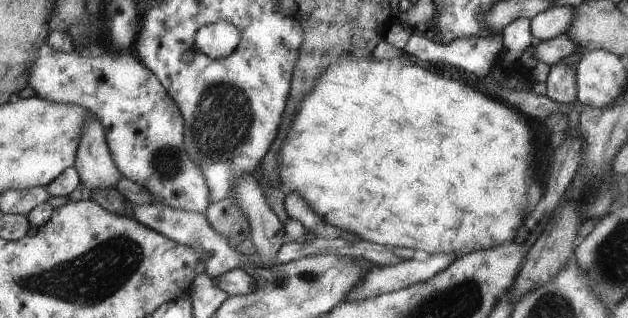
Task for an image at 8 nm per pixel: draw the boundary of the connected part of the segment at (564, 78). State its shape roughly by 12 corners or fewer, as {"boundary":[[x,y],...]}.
{"boundary":[[551,67],[546,96],[561,105],[577,102],[576,69]]}

